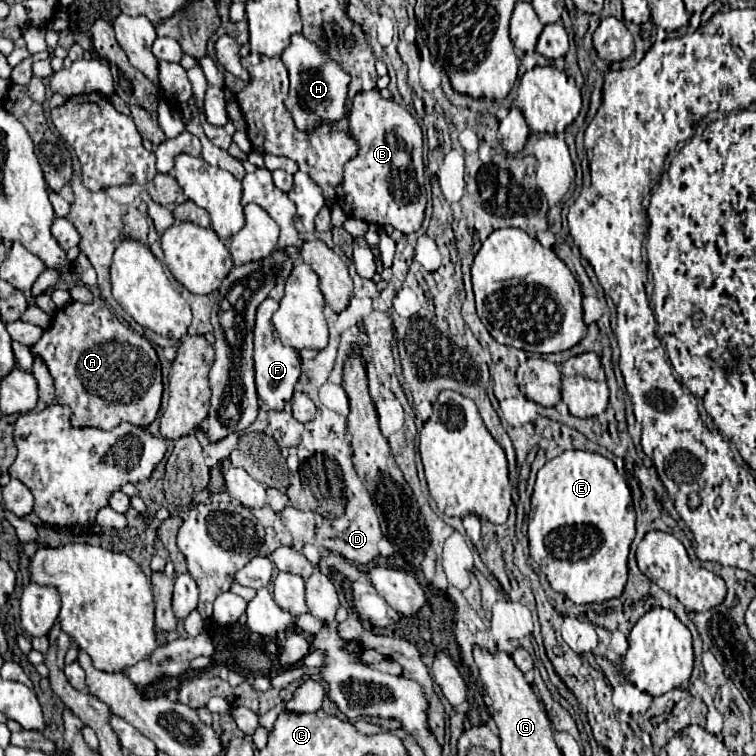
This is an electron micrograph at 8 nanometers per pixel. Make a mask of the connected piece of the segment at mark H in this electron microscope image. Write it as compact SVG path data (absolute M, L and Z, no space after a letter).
M302 34L292 36L288 48L282 52L282 62L290 72L288 110L292 112L292 118L300 130L314 128L320 122L336 122L340 116L344 116L348 74L338 64L332 64L332 60L328 60L328 56L320 52L316 44L304 40Z

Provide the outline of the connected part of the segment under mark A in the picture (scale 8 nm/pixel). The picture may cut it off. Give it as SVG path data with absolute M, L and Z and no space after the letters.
M94 298L90 304L70 302L58 308L50 326L30 350L34 358L42 358L48 366L56 386L56 402L72 410L70 424L74 428L112 430L122 422L148 428L156 420L162 400L156 350L144 336L120 324L102 298Z

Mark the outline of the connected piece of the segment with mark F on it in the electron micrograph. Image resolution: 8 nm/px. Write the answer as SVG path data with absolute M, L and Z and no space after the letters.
M266 298L256 310L256 328L254 328L254 368L256 368L256 390L260 400L266 402L272 410L282 410L294 392L294 384L300 376L300 356L294 348L286 348L272 324L272 314L278 310L278 302Z

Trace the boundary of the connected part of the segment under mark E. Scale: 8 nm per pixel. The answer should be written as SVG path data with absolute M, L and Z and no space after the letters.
M568 450L548 460L540 470L532 492L532 510L528 514L530 556L546 574L556 592L566 594L574 604L604 602L620 596L628 578L628 550L636 534L634 506L626 480L616 472L612 460L582 450Z

